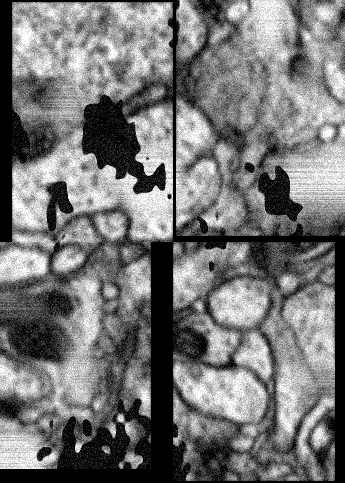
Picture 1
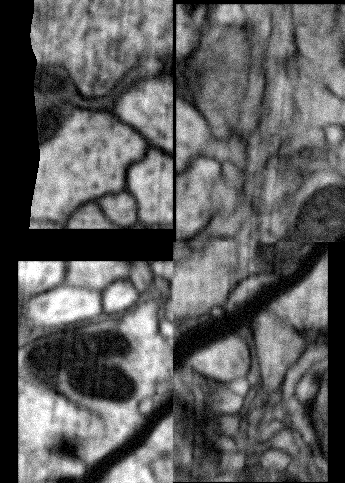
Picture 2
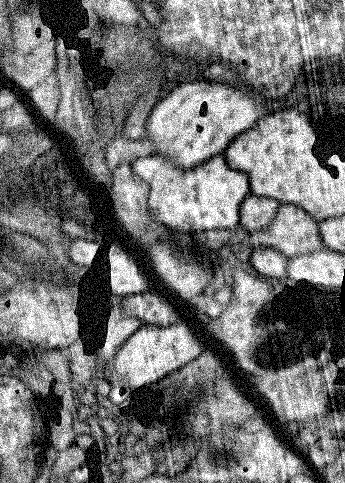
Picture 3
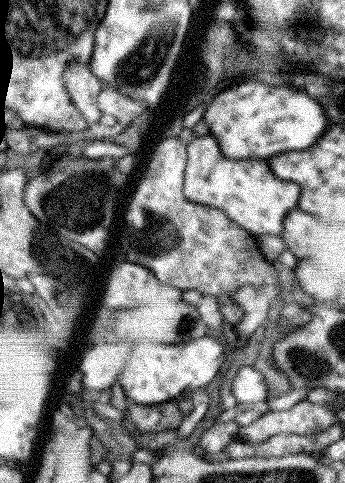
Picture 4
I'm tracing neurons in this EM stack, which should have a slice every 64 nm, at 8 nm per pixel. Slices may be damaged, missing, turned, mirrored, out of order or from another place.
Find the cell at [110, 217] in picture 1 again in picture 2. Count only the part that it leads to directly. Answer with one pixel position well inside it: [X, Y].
[121, 210]

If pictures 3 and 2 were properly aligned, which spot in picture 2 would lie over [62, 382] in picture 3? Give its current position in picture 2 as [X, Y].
[293, 364]

